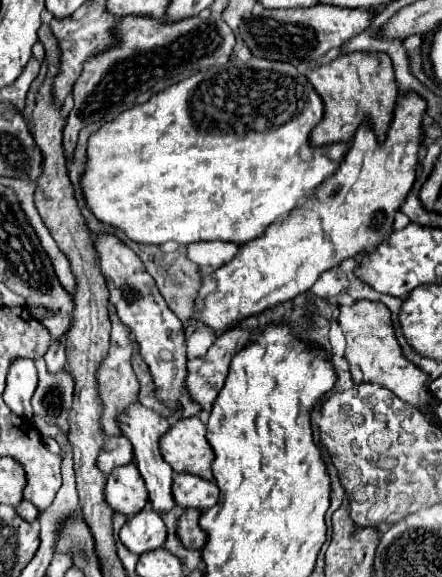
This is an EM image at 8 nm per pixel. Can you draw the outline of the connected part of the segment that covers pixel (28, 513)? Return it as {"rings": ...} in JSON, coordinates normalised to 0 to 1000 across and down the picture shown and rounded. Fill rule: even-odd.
{"rings":[[[45,872],[41,879],[36,879],[36,886],[41,886],[41,893],[50,896],[50,899],[63,899],[63,903],[77,903],[77,899],[86,899],[90,896],[90,882],[81,882],[72,872]]]}

